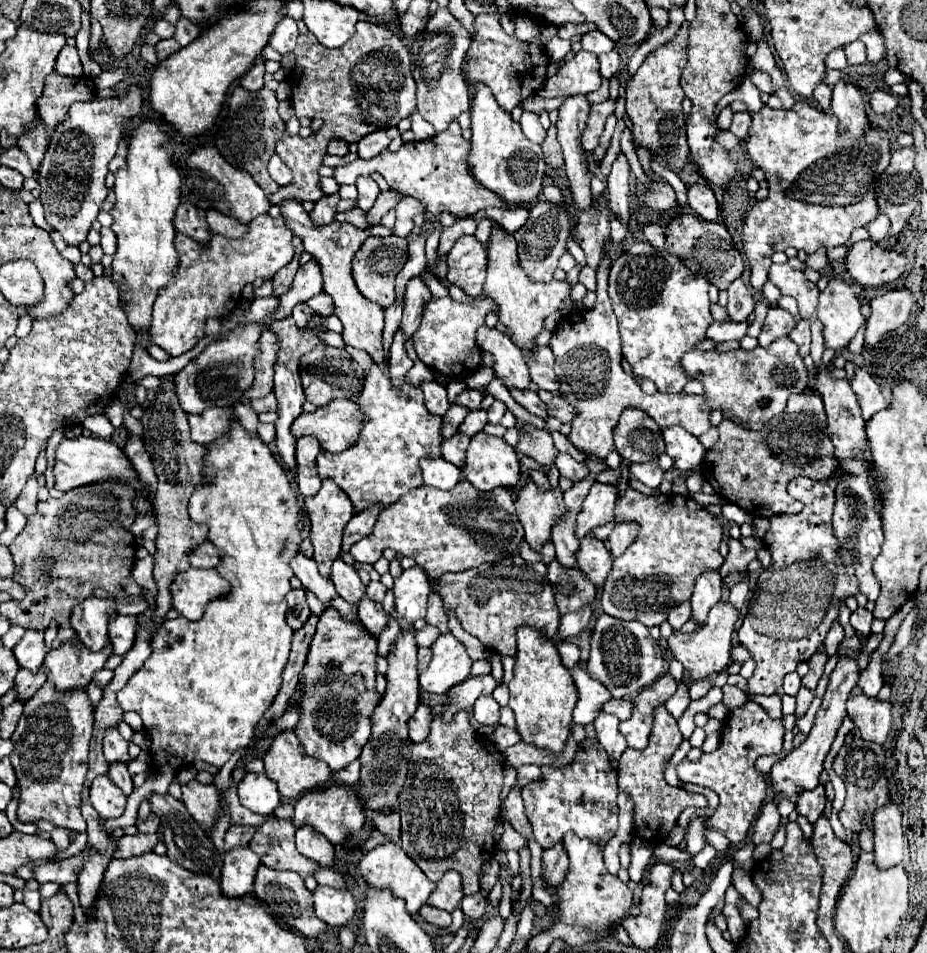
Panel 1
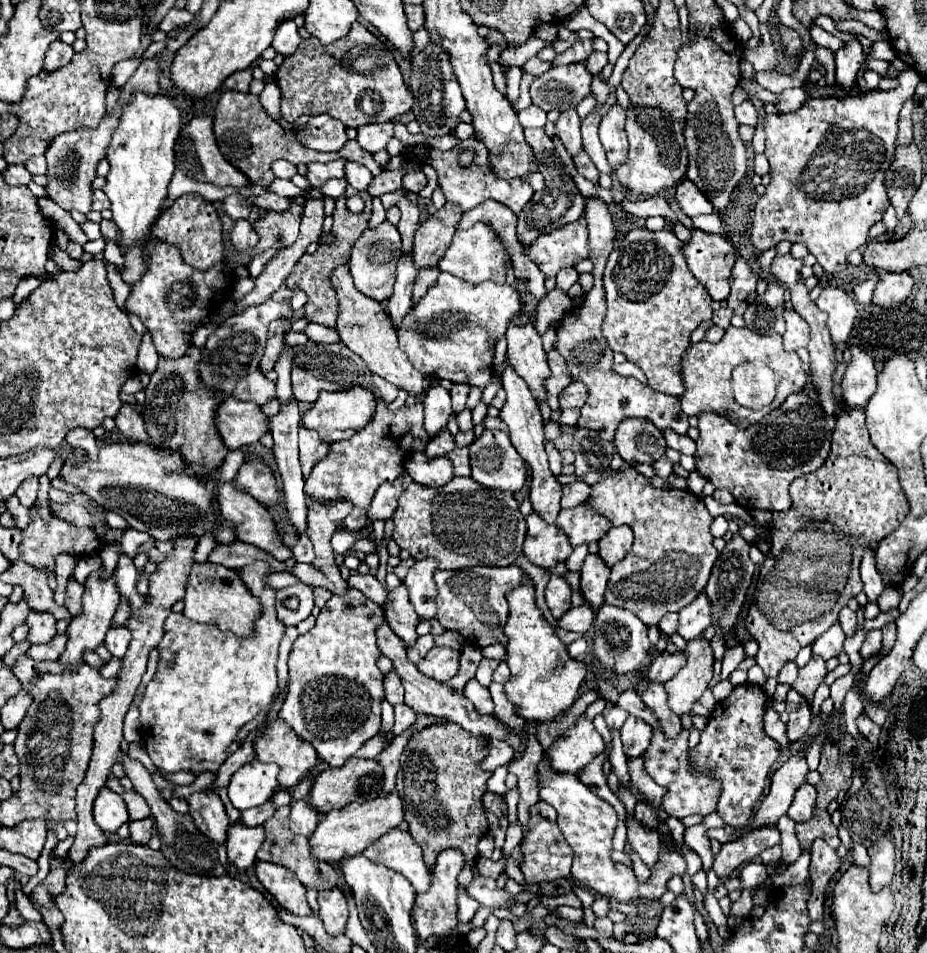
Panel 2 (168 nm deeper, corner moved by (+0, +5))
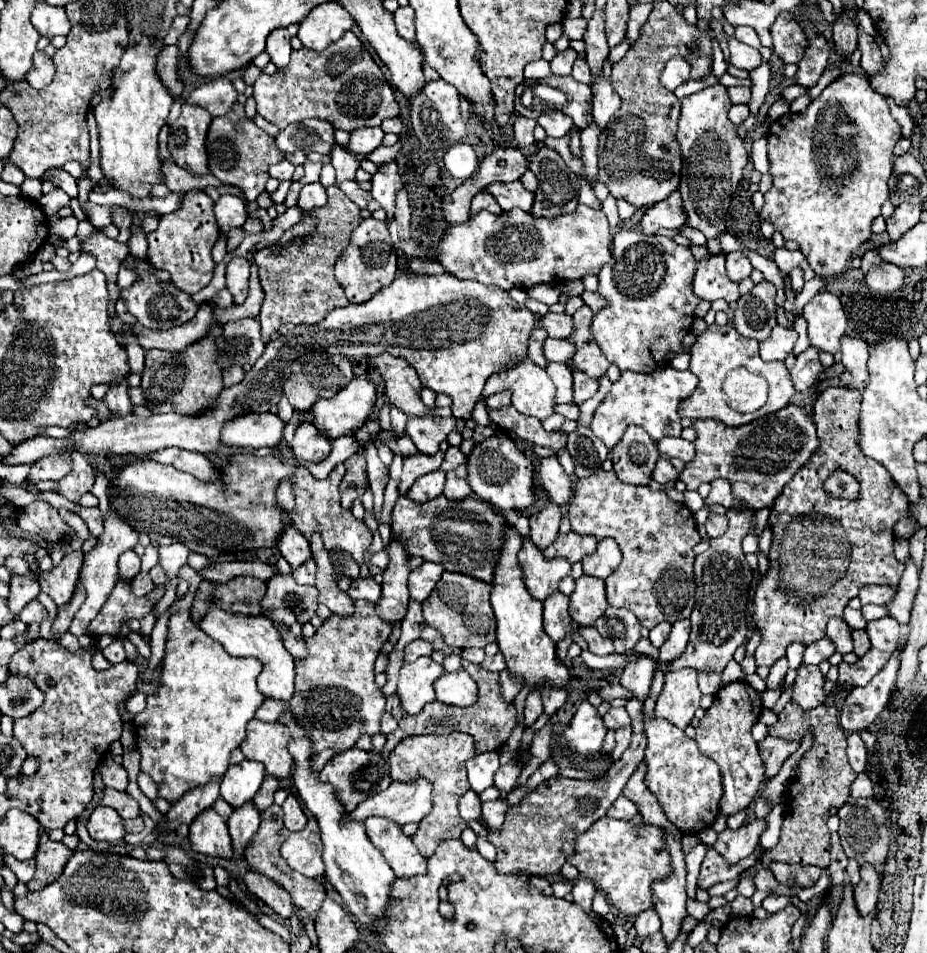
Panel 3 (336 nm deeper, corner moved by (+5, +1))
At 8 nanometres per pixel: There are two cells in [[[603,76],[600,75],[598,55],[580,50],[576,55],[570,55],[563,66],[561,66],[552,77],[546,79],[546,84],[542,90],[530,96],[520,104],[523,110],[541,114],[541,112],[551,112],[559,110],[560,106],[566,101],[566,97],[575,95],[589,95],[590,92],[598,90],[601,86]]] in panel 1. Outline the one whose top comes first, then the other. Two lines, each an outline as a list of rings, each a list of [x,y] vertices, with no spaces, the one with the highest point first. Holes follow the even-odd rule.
[[[580,50],[578,54],[570,55],[558,72],[546,79],[546,84],[537,94],[546,99],[561,95],[589,95],[600,88],[602,80],[598,55]]]
[[[534,94],[534,96],[524,100],[520,106],[527,112],[541,114],[541,112],[545,111],[549,113],[556,109],[559,110],[560,106],[566,101],[565,99],[566,97],[563,95],[546,99]]]

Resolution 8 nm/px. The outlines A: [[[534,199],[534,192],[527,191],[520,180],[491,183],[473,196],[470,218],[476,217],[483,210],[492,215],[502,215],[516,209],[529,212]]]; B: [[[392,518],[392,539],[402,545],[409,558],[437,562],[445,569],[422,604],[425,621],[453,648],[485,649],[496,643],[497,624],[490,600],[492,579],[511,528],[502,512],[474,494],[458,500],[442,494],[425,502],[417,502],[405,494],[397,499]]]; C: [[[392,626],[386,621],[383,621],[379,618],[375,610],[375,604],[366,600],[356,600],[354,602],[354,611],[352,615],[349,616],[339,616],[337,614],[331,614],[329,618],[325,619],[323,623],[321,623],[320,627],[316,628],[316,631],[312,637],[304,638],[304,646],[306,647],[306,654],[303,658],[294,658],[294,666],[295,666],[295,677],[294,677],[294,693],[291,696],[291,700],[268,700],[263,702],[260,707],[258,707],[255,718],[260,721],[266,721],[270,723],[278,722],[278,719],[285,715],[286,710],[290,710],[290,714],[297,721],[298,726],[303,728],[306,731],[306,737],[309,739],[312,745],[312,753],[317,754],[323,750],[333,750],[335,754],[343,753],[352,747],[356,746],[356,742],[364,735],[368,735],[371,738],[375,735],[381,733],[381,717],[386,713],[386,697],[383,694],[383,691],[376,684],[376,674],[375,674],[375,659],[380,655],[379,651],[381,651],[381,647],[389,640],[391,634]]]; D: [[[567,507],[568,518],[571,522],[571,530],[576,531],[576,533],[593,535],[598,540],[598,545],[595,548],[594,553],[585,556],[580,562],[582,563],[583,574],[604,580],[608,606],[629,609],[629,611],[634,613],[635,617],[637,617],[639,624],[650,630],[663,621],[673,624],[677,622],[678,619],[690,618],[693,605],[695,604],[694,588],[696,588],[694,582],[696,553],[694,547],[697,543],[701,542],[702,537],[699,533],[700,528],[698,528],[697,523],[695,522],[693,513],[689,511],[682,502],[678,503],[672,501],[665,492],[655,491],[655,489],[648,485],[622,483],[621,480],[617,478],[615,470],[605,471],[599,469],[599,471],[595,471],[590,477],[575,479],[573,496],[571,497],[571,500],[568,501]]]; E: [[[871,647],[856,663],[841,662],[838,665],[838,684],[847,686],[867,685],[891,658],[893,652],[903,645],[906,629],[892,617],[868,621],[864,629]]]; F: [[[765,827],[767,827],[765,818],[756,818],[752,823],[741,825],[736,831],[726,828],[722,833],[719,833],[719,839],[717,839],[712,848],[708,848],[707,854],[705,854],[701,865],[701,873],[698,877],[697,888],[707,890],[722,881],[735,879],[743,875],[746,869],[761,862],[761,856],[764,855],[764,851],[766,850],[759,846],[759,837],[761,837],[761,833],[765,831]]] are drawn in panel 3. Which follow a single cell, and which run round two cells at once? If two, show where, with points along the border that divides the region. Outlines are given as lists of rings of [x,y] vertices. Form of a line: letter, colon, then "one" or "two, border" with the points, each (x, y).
A: two, border (482, 192), (487, 191), (504, 211)
B: two, border (445, 571), (463, 572), (491, 582)
C: one
D: two, border (598, 542), (610, 536), (621, 553), (618, 565), (604, 580)
E: one
F: two, border (758, 845), (746, 857), (733, 863), (729, 863), (712, 848)

